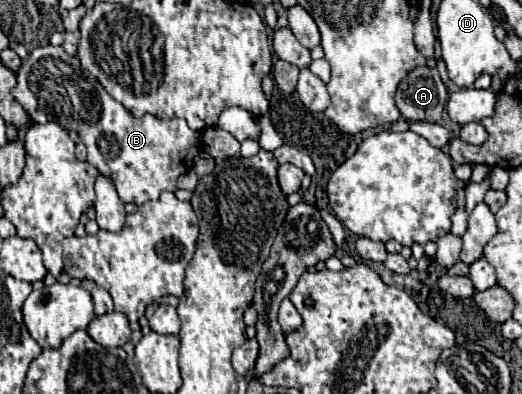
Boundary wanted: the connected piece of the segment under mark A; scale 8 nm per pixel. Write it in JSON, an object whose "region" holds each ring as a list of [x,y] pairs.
{"region":[[[418,66],[398,86],[396,106],[410,122],[442,122],[442,114],[448,102],[448,92],[440,80],[436,68]]]}

